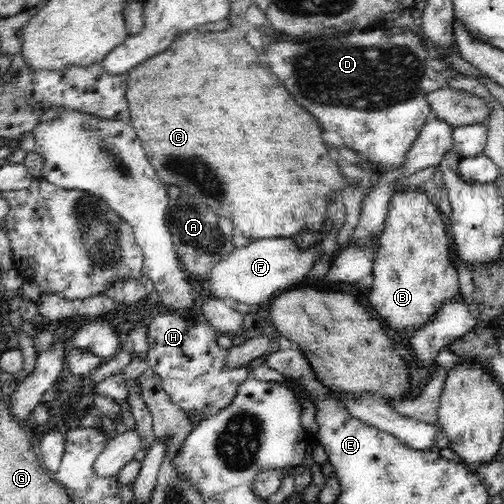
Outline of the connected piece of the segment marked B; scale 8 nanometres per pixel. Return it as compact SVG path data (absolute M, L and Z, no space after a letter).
M418 190L398 191L391 194L390 202L379 239L378 254L372 264L373 283L368 300L372 308L396 332L418 331L423 328L447 302L460 295L458 272L452 252L452 240L447 225L428 196Z

